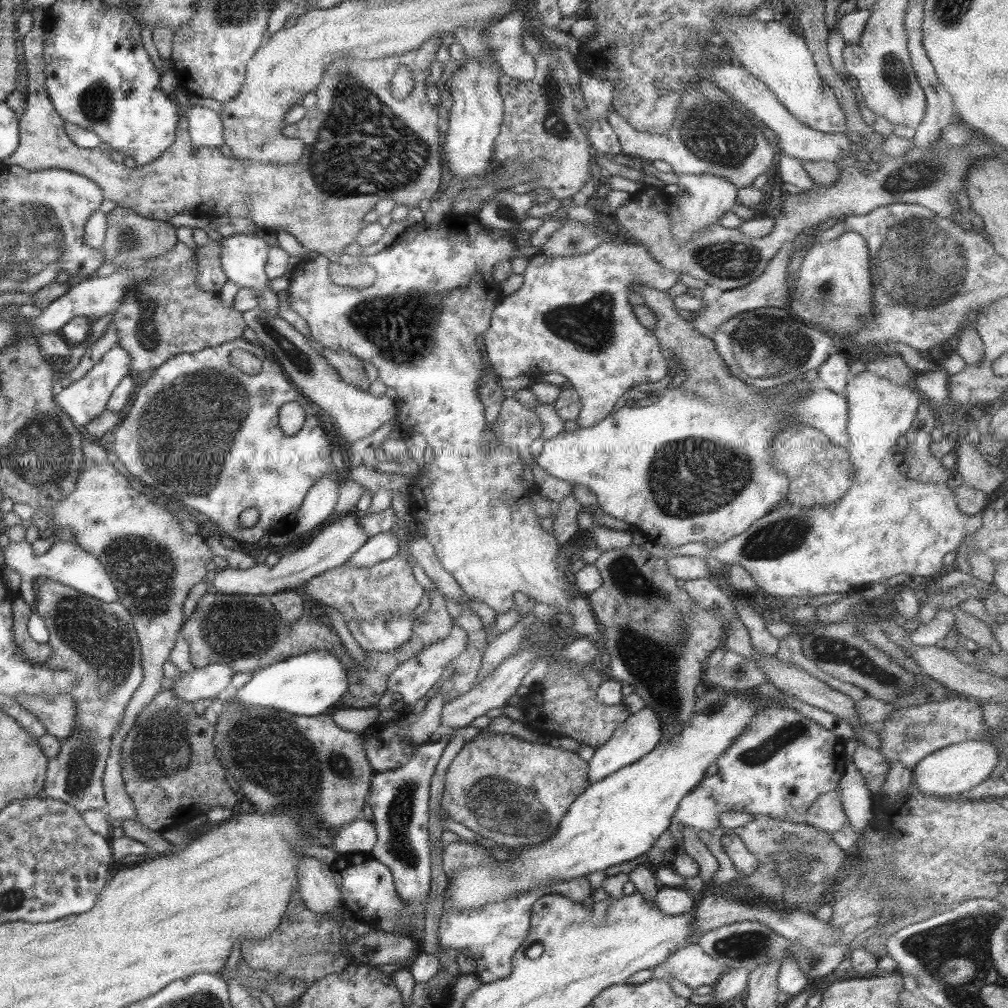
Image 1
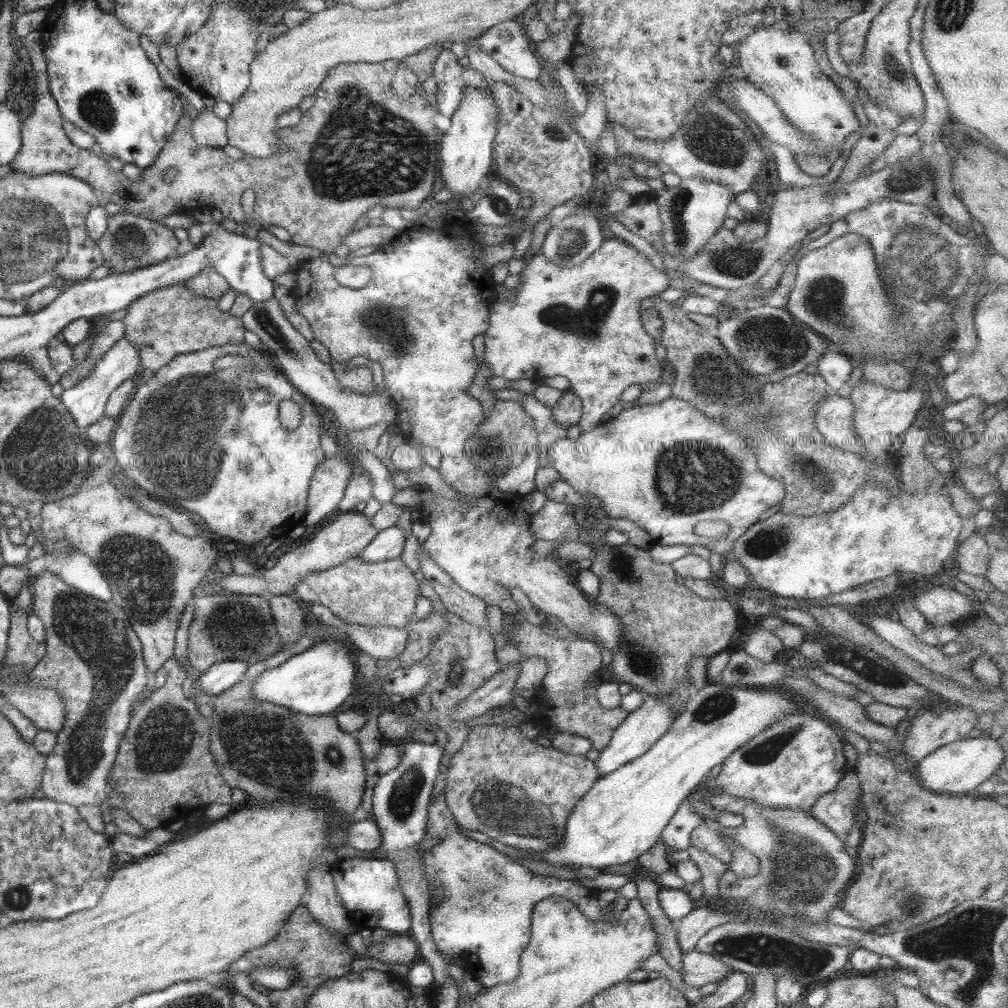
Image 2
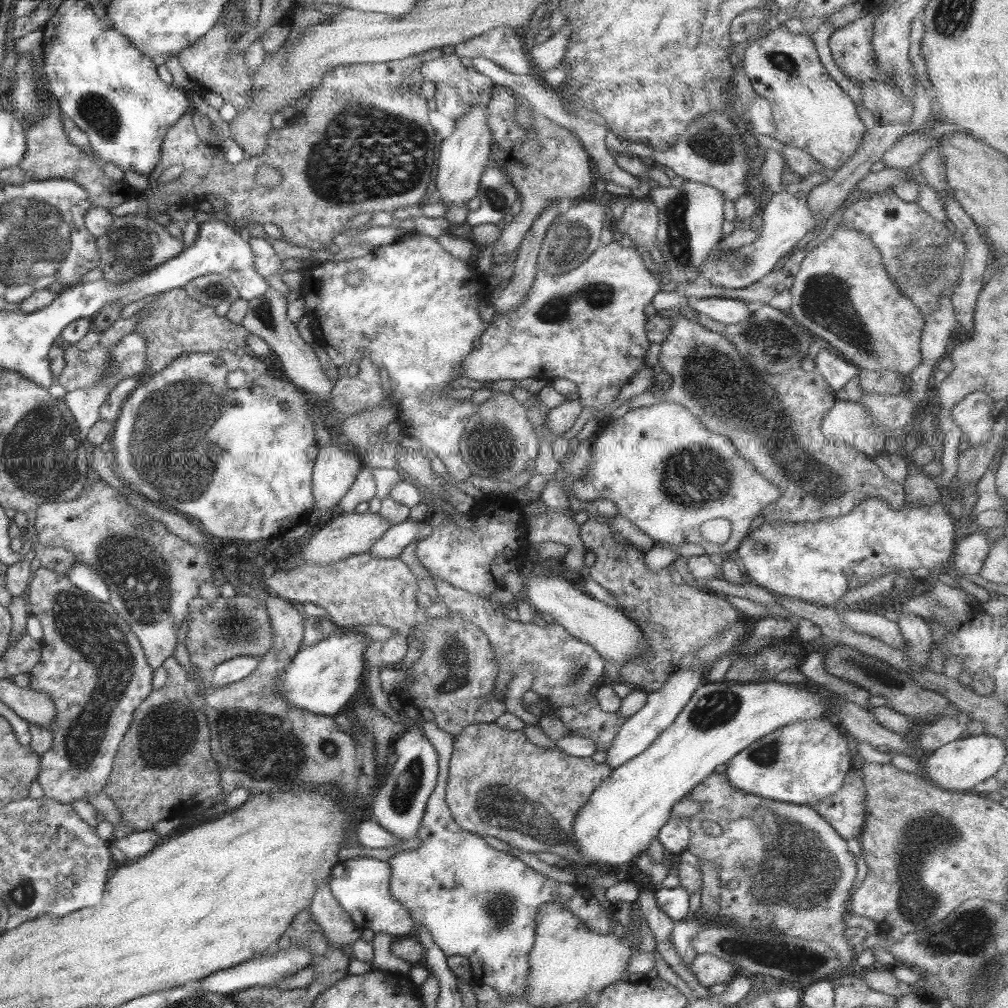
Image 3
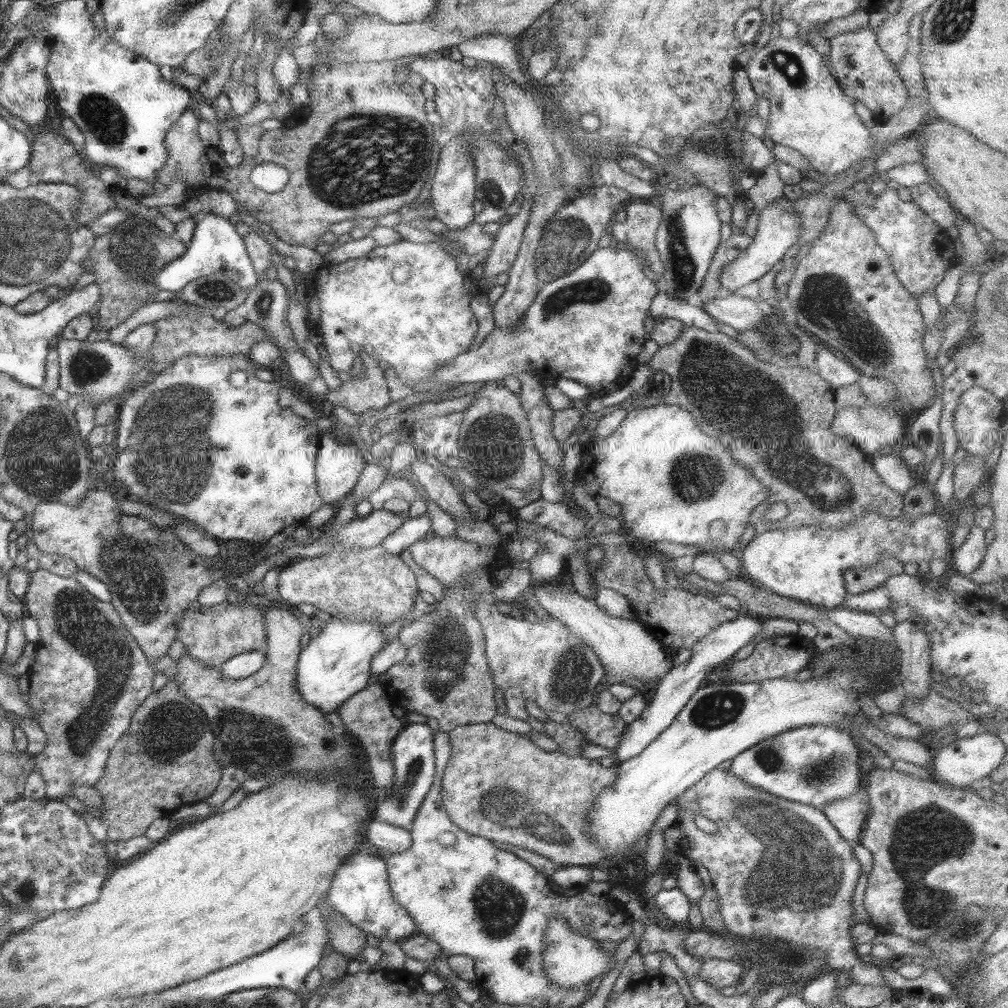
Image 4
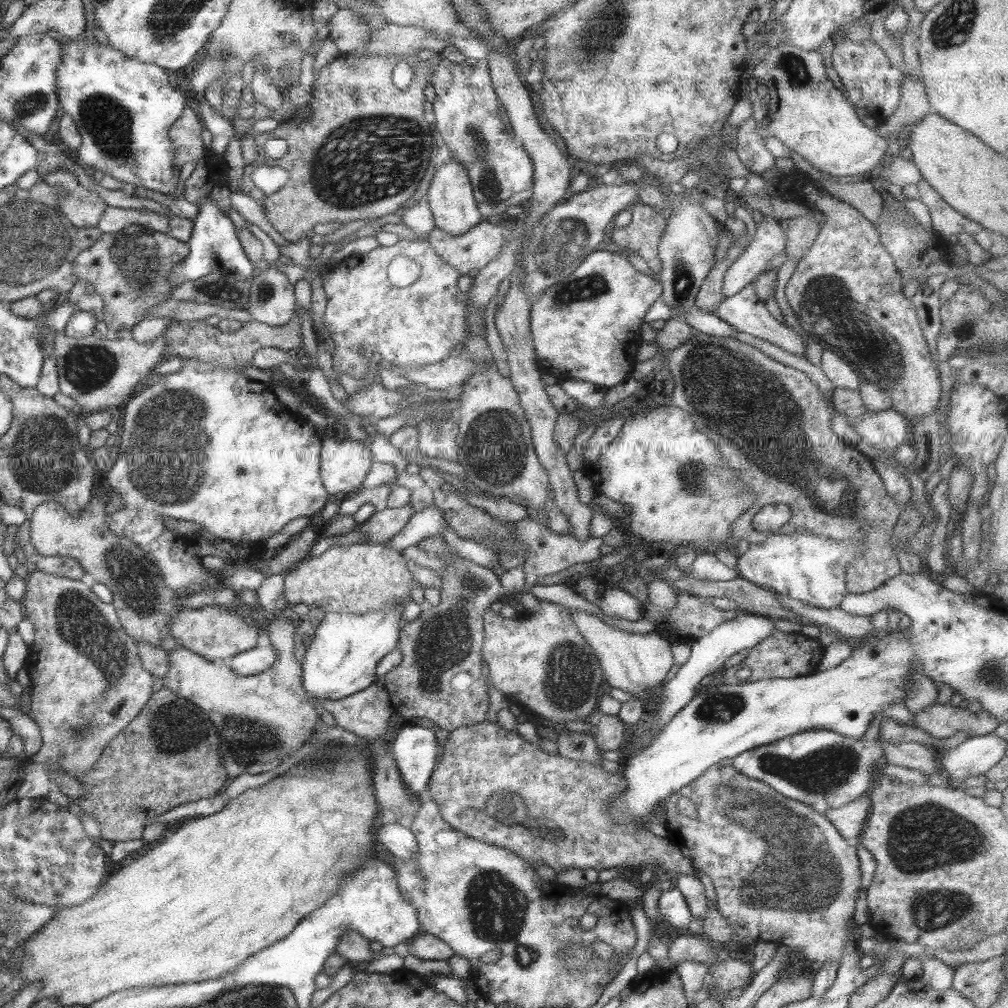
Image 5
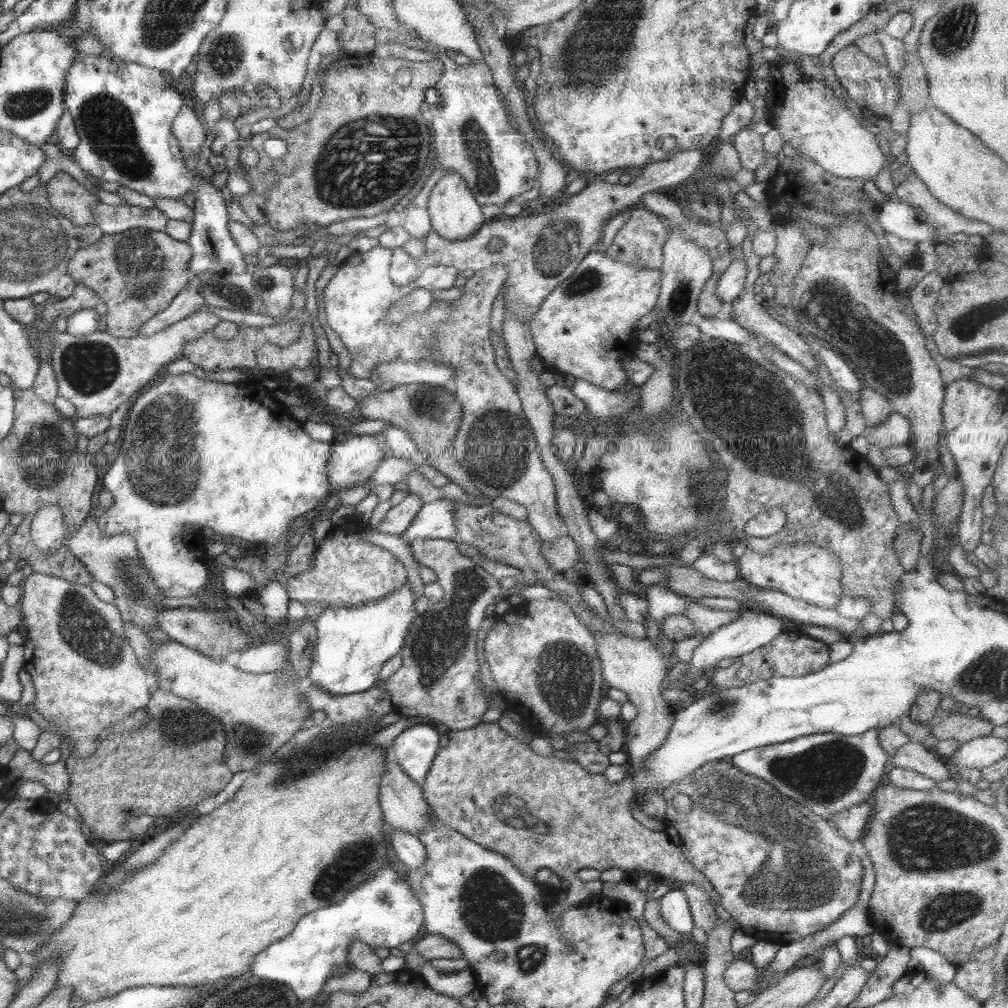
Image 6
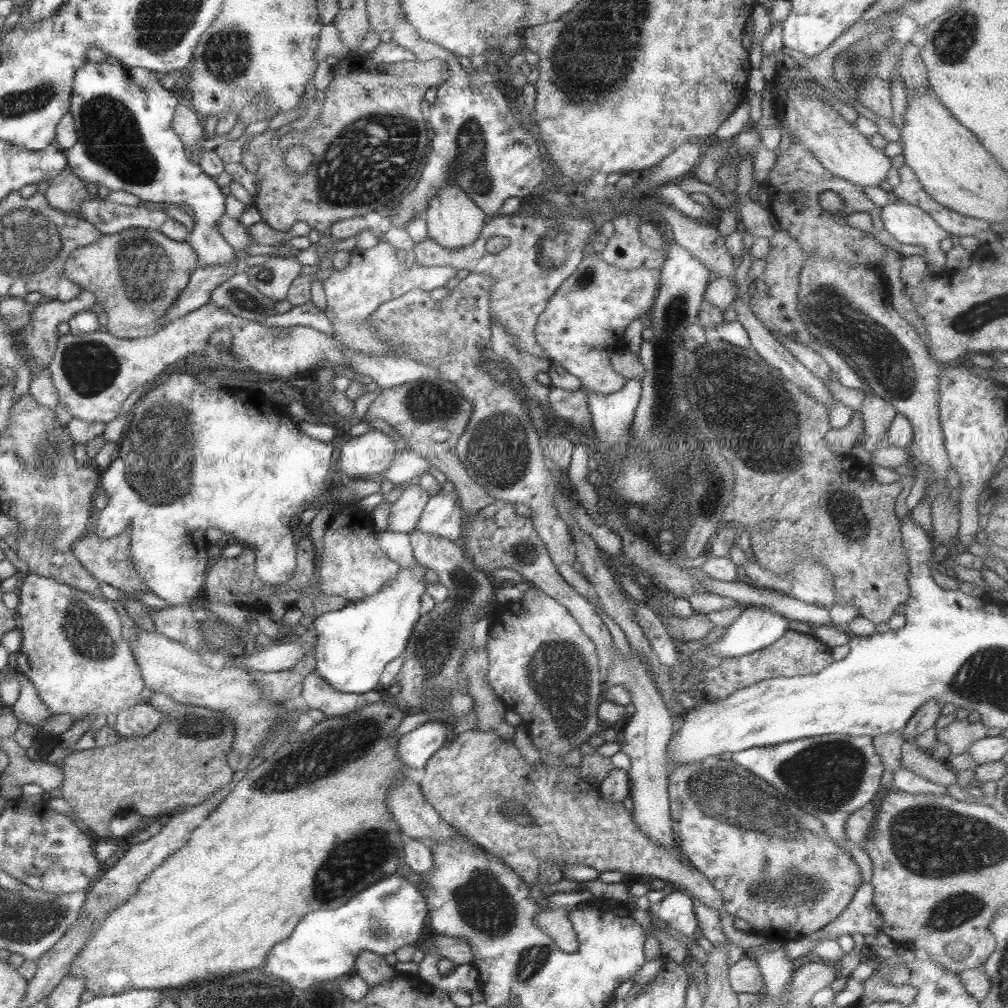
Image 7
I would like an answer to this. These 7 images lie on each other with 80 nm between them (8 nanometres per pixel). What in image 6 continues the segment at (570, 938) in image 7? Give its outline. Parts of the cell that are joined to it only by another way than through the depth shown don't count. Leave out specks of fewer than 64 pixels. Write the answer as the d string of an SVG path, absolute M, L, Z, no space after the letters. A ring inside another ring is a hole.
M496 721L488 723L479 723L473 728L467 730L458 730L457 732L450 731L448 733L448 742L443 747L439 747L428 771L425 773L422 788L422 795L427 803L427 806L432 810L434 817L447 828L452 831L458 832L459 835L464 836L467 840L472 840L475 844L480 844L483 848L487 848L505 857L521 874L525 879L531 881L534 880L537 870L541 868L549 868L553 873L557 875L560 882L567 884L566 898L557 902L557 904L551 907L551 913L549 913L551 919L556 919L568 910L569 907L573 907L575 904L579 904L587 898L587 884L579 882L575 878L575 874L582 868L590 868L593 870L603 871L608 868L619 868L619 870L643 870L643 872L651 872L656 879L668 880L673 879L674 884L697 884L697 887L701 888L701 891L709 897L709 903L711 905L717 905L719 903L719 896L715 894L715 890L711 887L711 883L702 876L702 874L695 870L684 857L683 851L680 849L678 843L671 843L667 837L665 831L652 831L641 825L638 821L631 817L629 813L629 802L635 798L636 786L631 776L625 777L619 784L607 784L602 777L602 774L587 773L586 770L573 760L563 761L563 759L557 759L556 757L542 757L539 756L523 743L519 743L517 739L511 737L507 732L502 730Z

